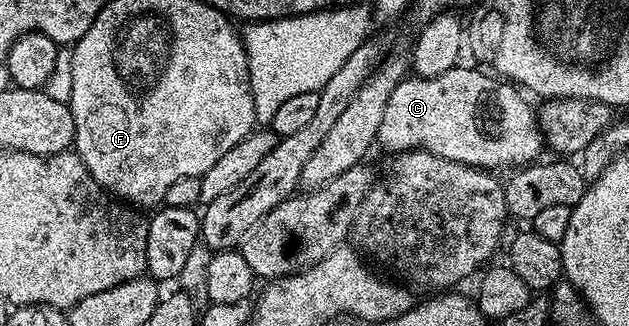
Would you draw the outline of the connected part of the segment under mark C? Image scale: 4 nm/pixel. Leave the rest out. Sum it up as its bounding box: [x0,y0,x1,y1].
[376,64,543,172]

